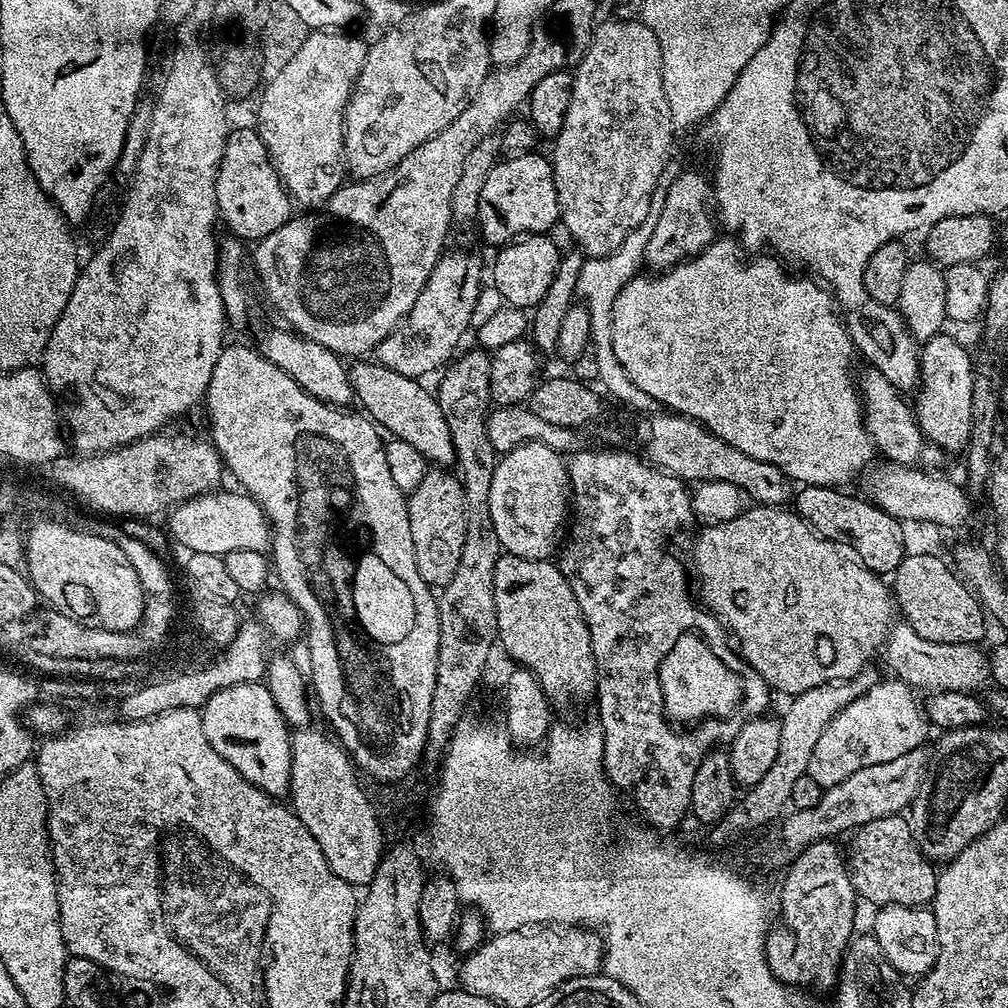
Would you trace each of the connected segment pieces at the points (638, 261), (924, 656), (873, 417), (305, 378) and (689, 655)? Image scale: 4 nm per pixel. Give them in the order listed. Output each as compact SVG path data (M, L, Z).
M650 214L642 226L630 230L626 234L626 242L618 250L614 250L608 256L594 256L585 259L580 275L580 281L576 287L576 296L586 305L592 316L592 336L607 339L612 334L612 307L616 305L616 299L620 291L632 281L632 277L641 271L646 242L650 242L650 234L654 234L656 225L655 215Z
M899 623L898 625L895 625L890 632L890 639L887 643L884 655L886 654L886 660L889 664L889 666L892 668L893 672L891 672L897 679L902 680L905 684L907 684L909 687L912 687L913 689L919 690L926 690L925 693L928 694L935 694L937 692L970 692L975 693L976 691L979 691L980 687L982 687L985 682L989 681L990 673L989 673L989 661L987 658L987 655L983 652L983 654L978 650L979 647L976 647L975 645L969 645L969 644L954 644L954 643L934 643L930 642L929 640L926 640L922 638L914 629L910 626L908 626L905 623Z
M868 366L865 372L858 376L858 391L862 401L864 414L864 429L872 441L875 451L880 452L885 461L893 464L915 465L920 456L922 437L920 427L916 424L913 409L903 400L902 392L894 387L878 369Z
M287 326L279 327L265 330L260 344L258 343L258 350L263 356L270 362L274 362L274 366L278 366L283 372L290 374L290 378L294 378L294 382L298 382L298 386L302 386L314 398L333 406L351 405L354 395L349 380L349 369L346 367L345 361L335 352L326 350L326 346L304 339Z
M687 632L663 659L659 668L664 710L675 723L704 722L706 718L722 718L736 712L743 700L743 681L719 656L700 638Z

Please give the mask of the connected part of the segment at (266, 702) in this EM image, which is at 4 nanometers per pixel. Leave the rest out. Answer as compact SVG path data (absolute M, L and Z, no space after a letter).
M263 683L235 684L215 692L200 712L206 738L246 782L262 789L267 796L284 798L292 782L292 738L290 727Z

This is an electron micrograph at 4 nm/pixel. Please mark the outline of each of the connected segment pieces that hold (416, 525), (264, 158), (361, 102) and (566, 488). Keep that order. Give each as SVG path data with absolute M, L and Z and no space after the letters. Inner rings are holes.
M444 466L429 467L420 485L407 497L416 565L425 582L436 590L443 590L455 577L470 527L470 505L465 487L459 475L451 476L448 471Z
M233 127L229 131L224 153L222 154L222 162L218 170L218 178L216 179L216 207L219 219L223 223L224 220L228 223L228 232L244 242L248 242L248 240L259 242L262 238L274 234L274 230L281 228L287 220L293 219L294 211L292 212L292 208L294 209L294 201L284 188L280 176L274 170L272 161L268 158L266 146L255 127Z
M384 32L388 40L377 39L369 47L368 57L364 69L360 71L363 76L372 76L372 84L368 88L360 88L355 83L352 86L352 96L344 108L344 155L342 157L347 171L353 172L353 177L362 180L371 180L373 176L382 176L392 171L406 154L410 154L419 144L426 142L434 134L446 130L444 120L448 120L448 108L444 108L444 96L420 76L420 68L412 64L412 56L408 56L408 48L400 48L396 40L392 40Z
M535 440L505 453L497 461L486 514L507 555L546 560L551 559L561 545L570 501L571 484L563 455Z

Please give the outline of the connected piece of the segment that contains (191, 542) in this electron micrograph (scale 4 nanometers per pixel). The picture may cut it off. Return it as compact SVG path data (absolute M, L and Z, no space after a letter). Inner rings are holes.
M213 490L211 492L206 492L202 496L196 496L192 500L186 501L185 504L179 505L171 513L172 516L172 532L171 535L174 537L176 535L176 540L180 544L185 544L186 547L189 548L190 551L192 552L201 552L202 555L204 556L217 556L217 558L223 558L225 556L229 556L231 552L237 552L238 550L242 550L245 548L246 550L254 550L255 552L263 552L267 553L270 548L270 525L268 523L268 518L267 516L264 515L264 510L263 508L260 507L259 504L256 503L255 500L252 499L251 496L245 494L243 491L240 490L235 490L236 492L224 492L225 490Z

